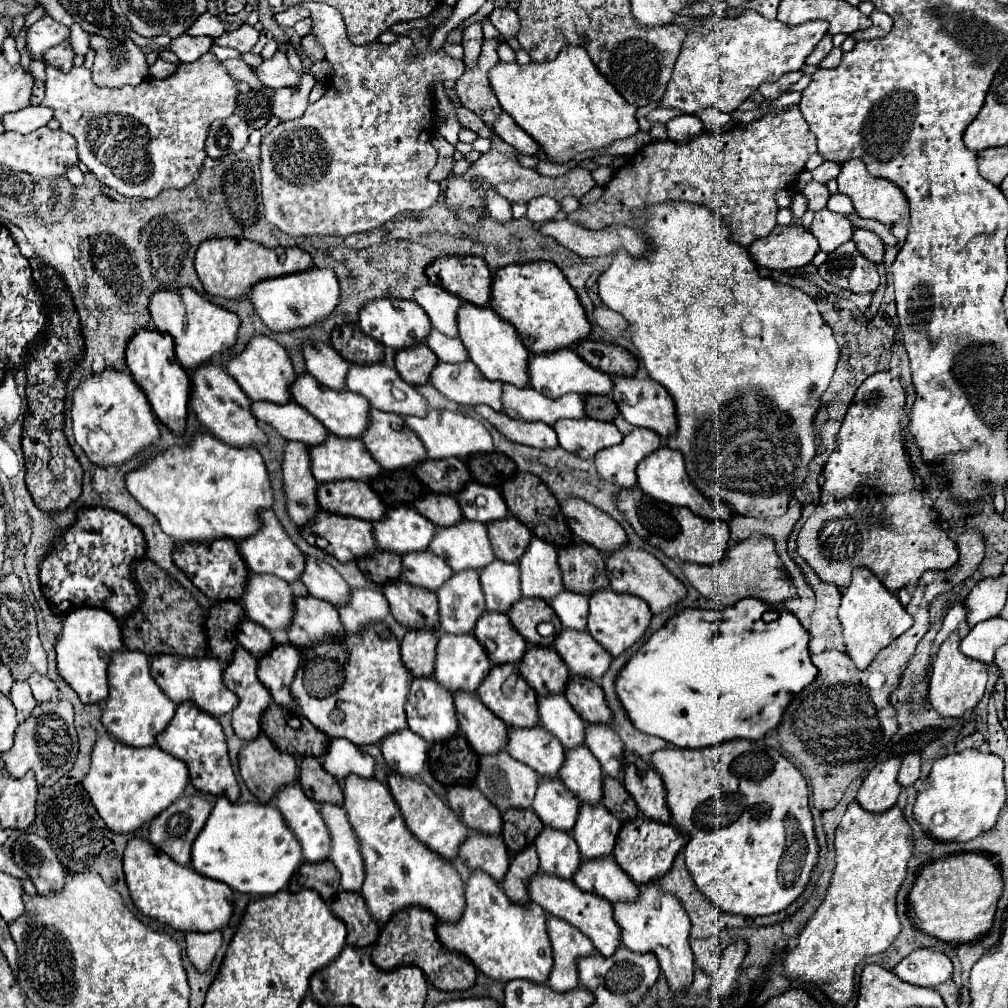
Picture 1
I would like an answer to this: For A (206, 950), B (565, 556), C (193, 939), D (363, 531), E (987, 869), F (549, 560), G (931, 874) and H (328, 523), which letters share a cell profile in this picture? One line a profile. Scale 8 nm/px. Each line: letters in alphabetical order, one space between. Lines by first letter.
A C
B
D H
E G
F

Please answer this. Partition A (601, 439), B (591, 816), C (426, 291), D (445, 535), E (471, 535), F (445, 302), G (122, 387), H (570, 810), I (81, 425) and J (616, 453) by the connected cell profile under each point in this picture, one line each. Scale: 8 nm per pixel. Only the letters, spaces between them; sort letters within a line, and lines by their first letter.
A
B
C F
D E
G I
H
J

